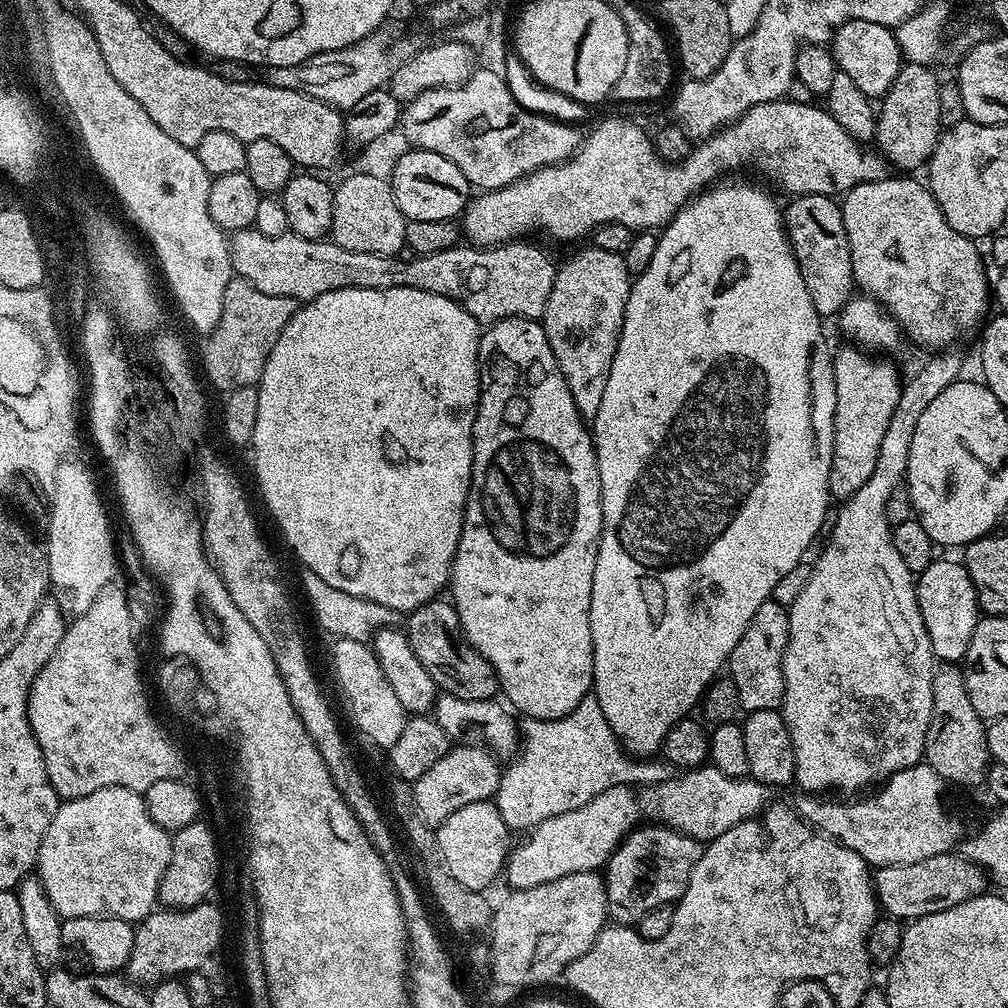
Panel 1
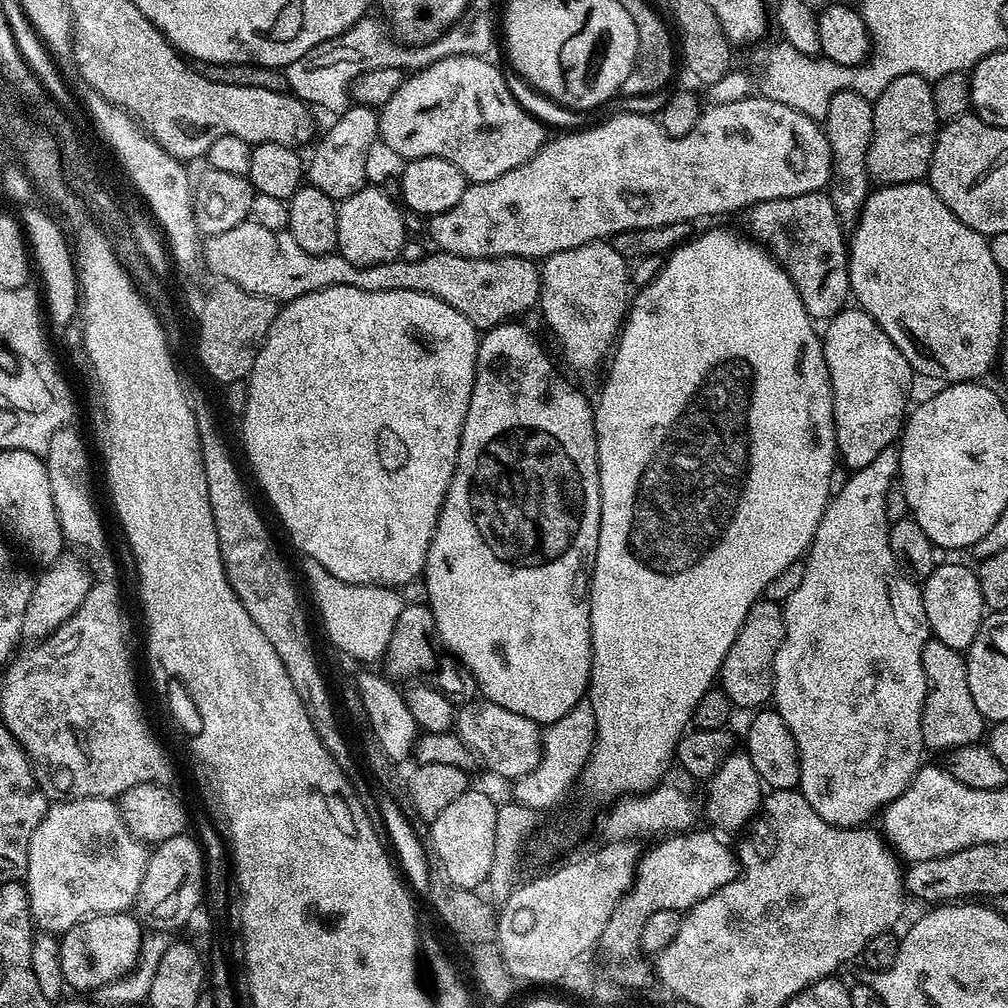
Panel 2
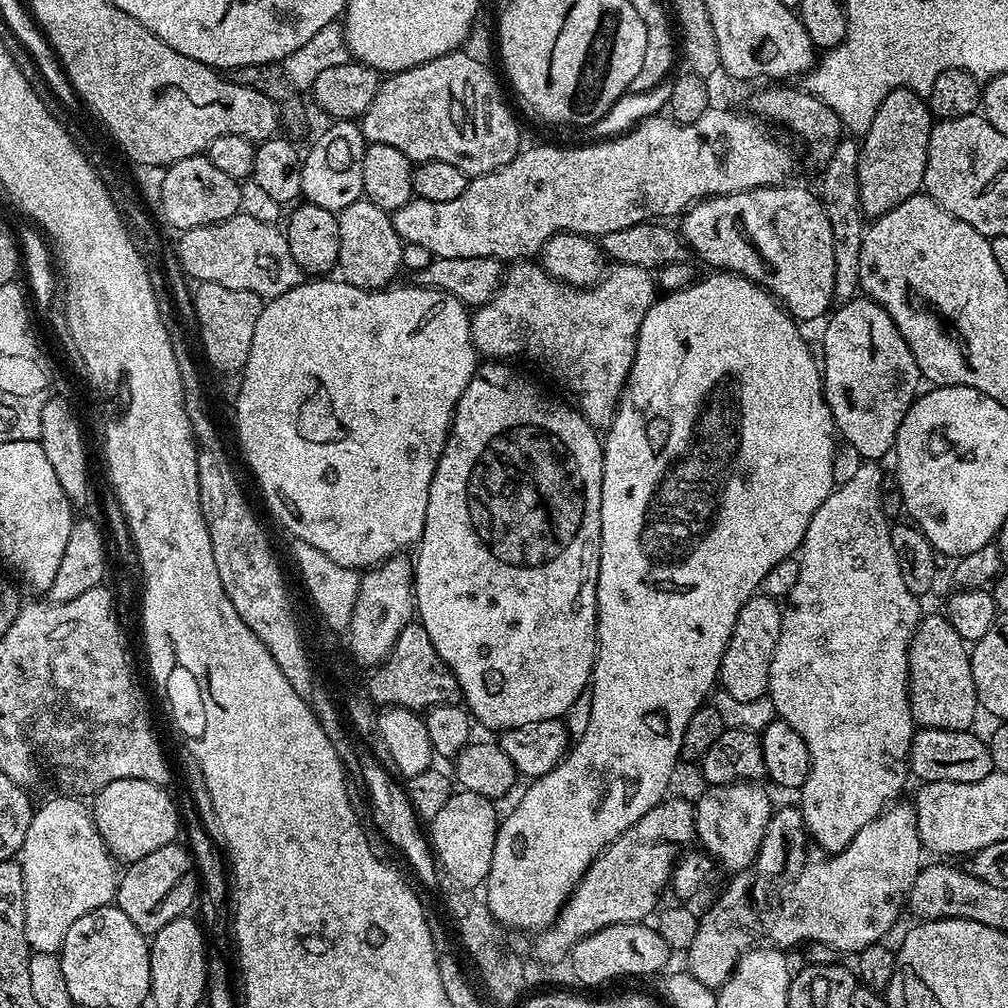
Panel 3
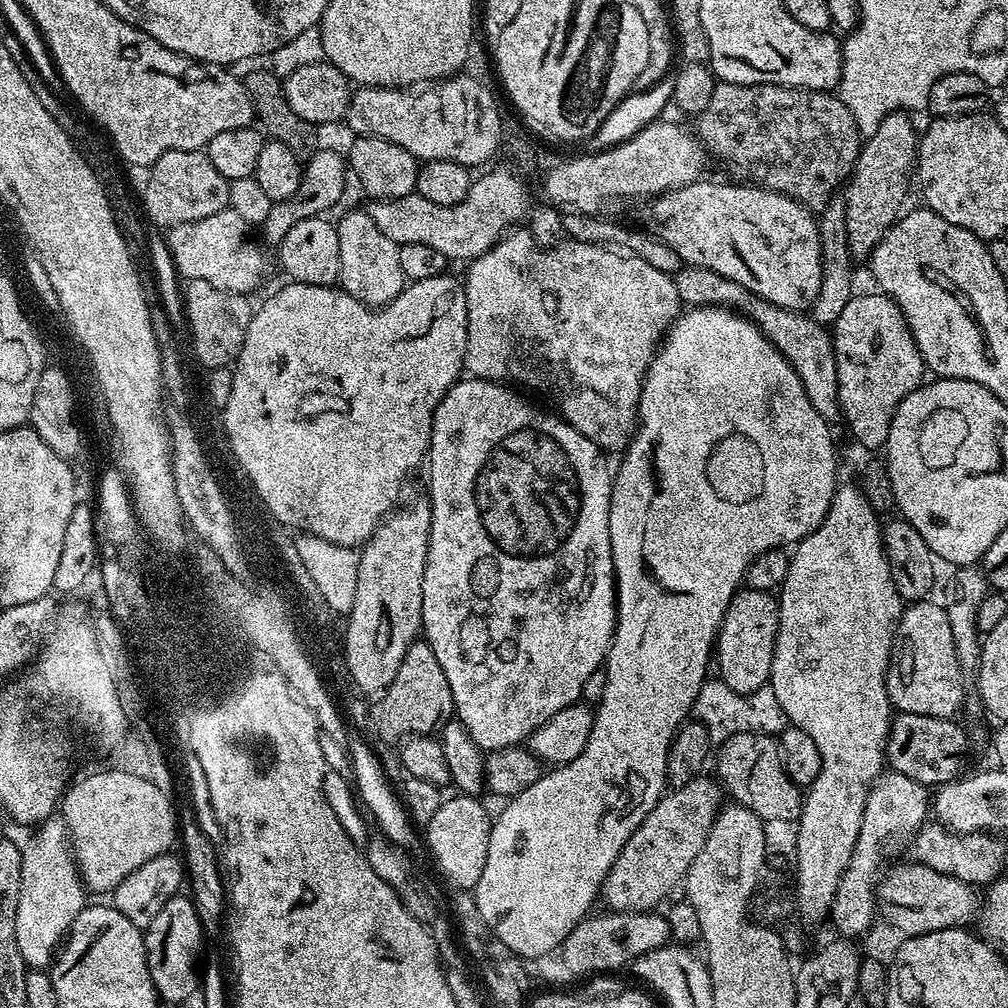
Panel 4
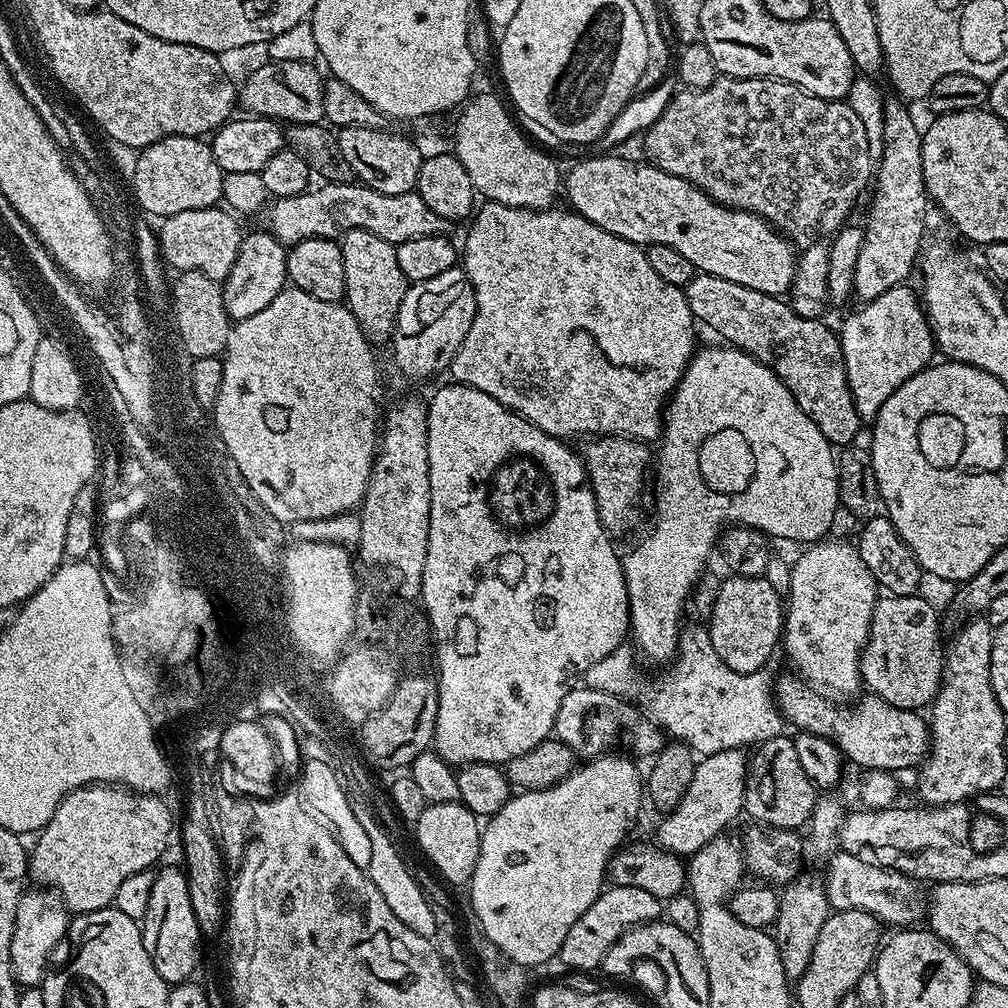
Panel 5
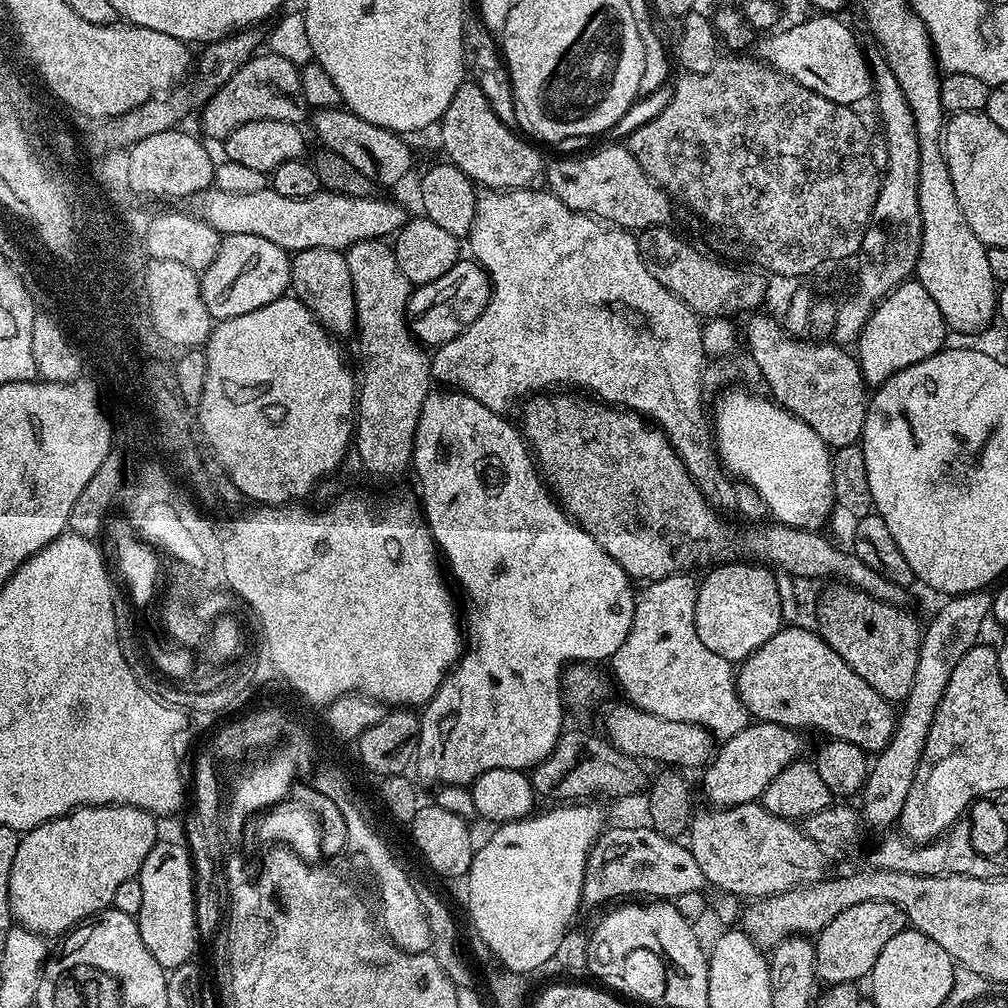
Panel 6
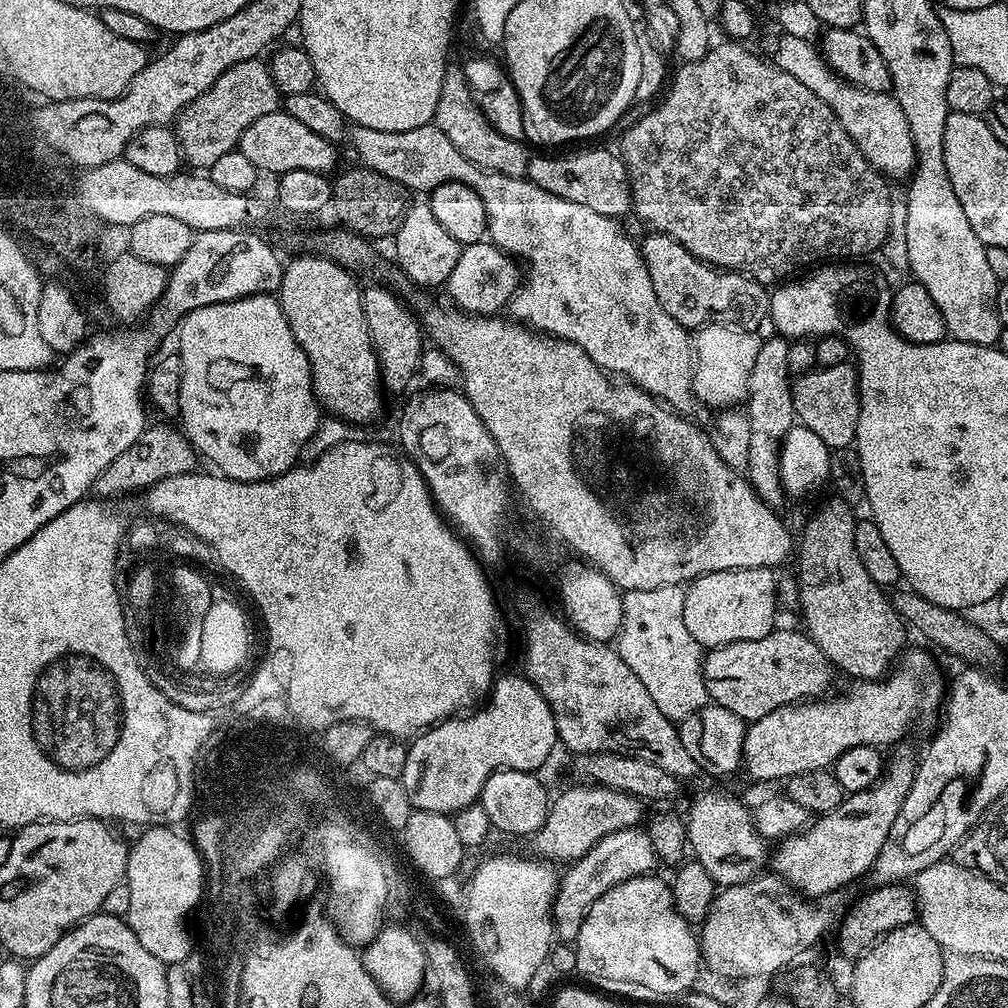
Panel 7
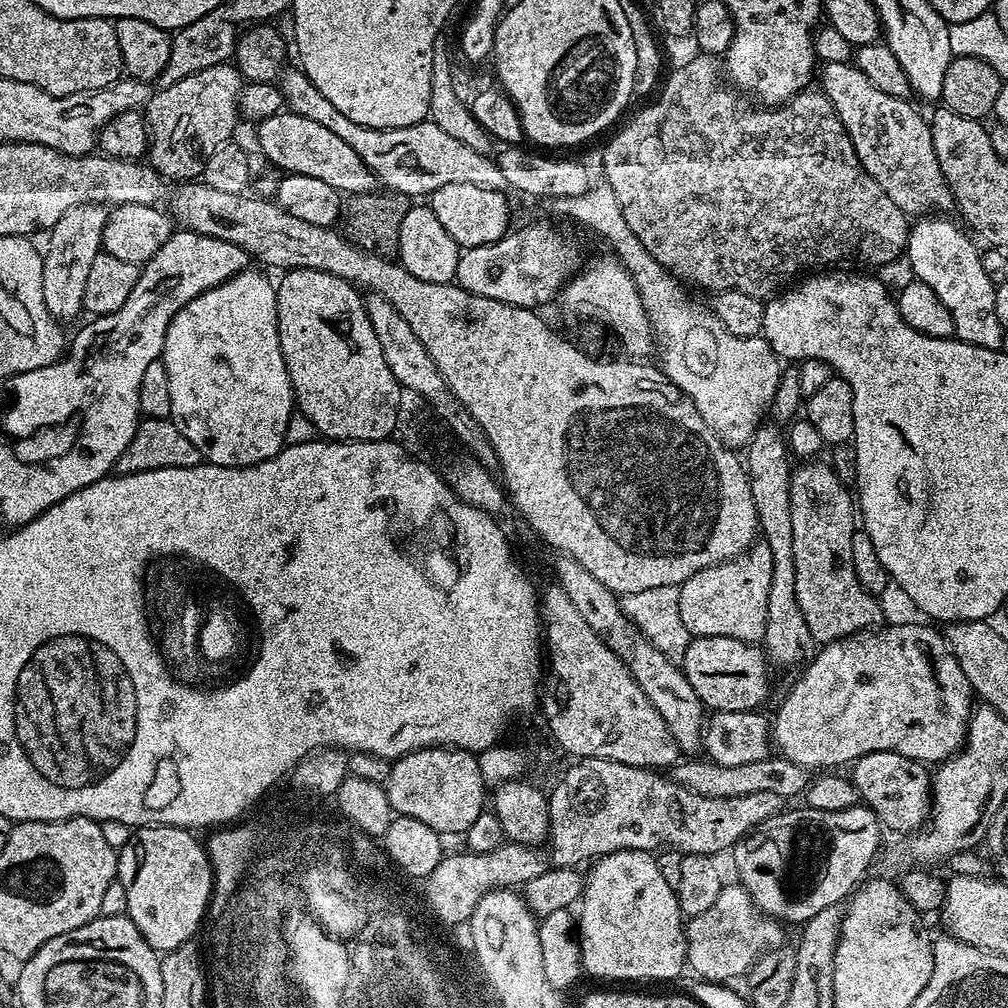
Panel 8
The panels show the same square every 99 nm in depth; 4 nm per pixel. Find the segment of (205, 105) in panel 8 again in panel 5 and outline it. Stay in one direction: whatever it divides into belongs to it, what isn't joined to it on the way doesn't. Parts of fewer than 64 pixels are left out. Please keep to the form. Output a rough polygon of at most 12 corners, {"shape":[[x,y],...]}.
{"shape":[[264,62],[238,88],[254,116],[324,120],[311,63]]}

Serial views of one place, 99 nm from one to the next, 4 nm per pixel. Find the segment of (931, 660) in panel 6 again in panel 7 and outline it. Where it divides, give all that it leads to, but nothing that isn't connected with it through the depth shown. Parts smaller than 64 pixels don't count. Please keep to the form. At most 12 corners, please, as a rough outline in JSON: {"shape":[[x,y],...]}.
{"shape":[[895,745],[884,773],[774,850],[809,898],[871,871],[916,777]]}

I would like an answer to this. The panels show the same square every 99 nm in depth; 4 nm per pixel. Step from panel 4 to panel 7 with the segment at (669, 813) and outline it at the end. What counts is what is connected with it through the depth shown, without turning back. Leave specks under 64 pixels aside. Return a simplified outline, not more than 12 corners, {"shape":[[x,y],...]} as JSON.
{"shape":[[928,652],[744,730],[743,771],[787,781],[895,746],[941,711]]}

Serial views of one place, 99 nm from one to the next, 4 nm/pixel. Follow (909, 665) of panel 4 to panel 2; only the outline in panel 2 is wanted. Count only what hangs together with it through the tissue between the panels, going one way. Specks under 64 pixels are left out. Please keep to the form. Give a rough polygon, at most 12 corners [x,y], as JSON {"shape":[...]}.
{"shape":[[929,639],[920,723],[925,749],[977,743],[970,698],[961,649]]}

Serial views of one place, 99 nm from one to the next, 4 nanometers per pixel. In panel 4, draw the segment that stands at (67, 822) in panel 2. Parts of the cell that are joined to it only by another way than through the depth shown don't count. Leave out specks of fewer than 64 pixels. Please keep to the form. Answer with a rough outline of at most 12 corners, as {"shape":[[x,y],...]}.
{"shape":[[64,820],[20,854],[14,938],[25,965],[53,963],[86,907]]}

